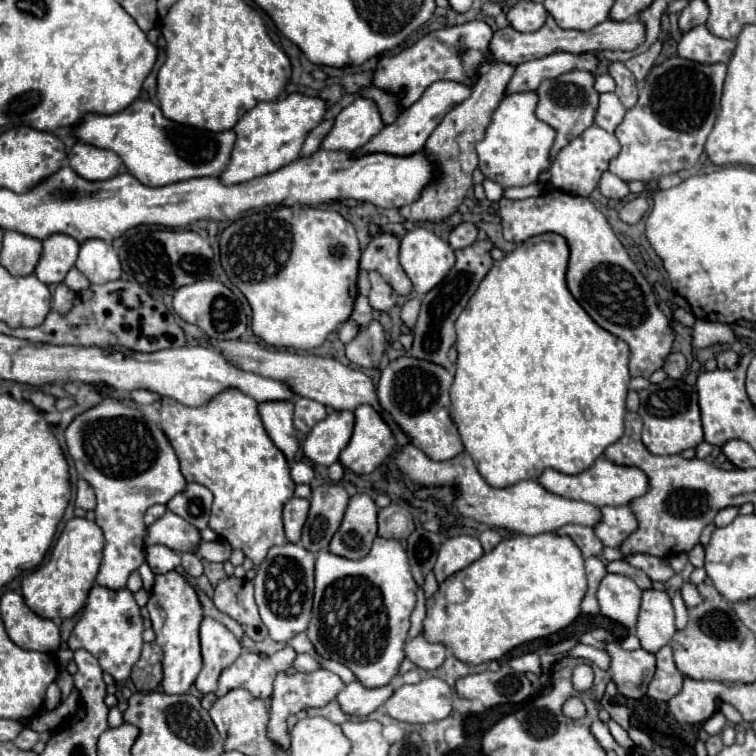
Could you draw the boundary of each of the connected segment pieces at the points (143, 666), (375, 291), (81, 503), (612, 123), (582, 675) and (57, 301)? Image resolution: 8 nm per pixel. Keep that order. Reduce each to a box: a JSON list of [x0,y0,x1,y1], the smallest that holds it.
[[131,643,163,693],[369,271,397,311],[75,479,95,509],[595,93,625,133],[573,665,593,693],[51,283,75,315]]

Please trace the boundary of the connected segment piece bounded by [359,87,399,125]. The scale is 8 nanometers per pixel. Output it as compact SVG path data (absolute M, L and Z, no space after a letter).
M363 87L363 89L359 89L359 95L365 97L365 99L375 101L385 125L391 125L397 119L397 115L399 115L399 111L397 111L397 95L391 95L387 91L377 89L377 87Z

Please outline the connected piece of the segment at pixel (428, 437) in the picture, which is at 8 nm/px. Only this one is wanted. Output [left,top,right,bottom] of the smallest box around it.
[377,357,463,461]

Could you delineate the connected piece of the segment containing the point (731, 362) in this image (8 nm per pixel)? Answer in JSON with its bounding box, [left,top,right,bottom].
[717,351,739,369]

